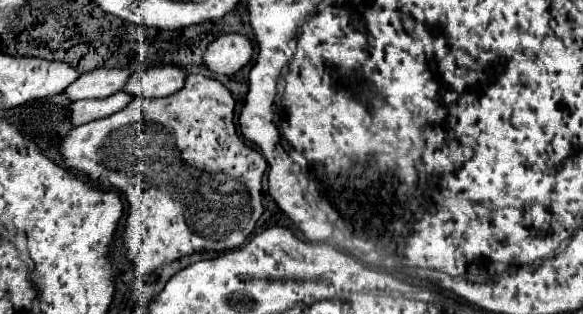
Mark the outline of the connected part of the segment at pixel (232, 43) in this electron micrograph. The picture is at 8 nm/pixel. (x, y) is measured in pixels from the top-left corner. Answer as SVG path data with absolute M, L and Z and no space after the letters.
M227 33L215 39L205 51L205 63L211 71L233 75L253 57L253 43L243 33Z

